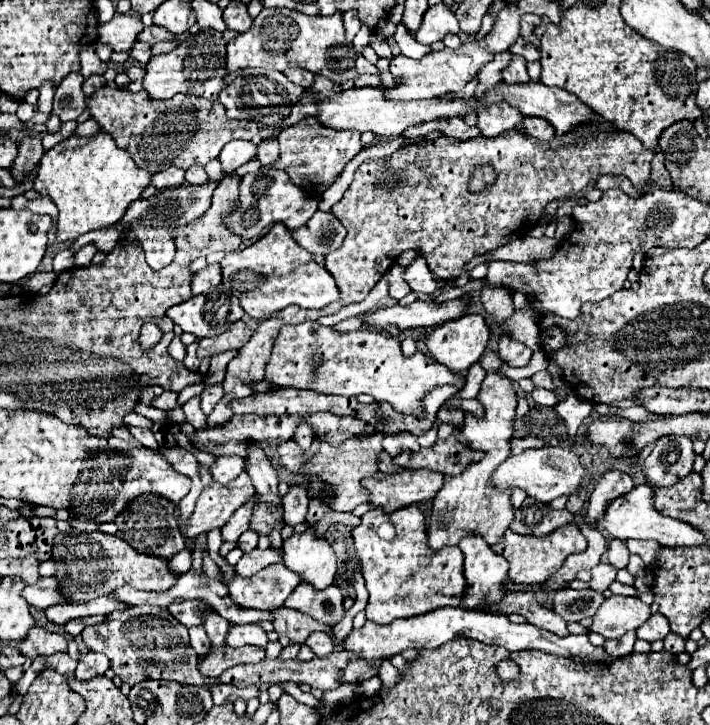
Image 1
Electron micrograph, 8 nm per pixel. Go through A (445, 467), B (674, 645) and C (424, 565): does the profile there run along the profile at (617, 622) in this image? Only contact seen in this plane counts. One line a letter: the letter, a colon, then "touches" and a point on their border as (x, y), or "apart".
A: apart
B: apart
C: apart

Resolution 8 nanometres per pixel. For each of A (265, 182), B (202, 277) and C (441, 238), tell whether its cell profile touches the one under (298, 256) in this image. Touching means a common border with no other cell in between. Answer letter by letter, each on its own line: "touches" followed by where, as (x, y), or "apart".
A: touches (272, 226)
B: touches (221, 274)
C: touches (335, 282)

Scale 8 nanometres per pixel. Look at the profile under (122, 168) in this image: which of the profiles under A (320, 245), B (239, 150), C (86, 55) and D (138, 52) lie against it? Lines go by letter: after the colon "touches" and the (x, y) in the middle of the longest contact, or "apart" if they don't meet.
A: apart
B: apart
C: apart
D: apart

